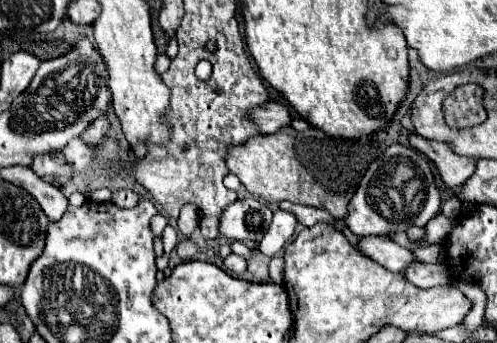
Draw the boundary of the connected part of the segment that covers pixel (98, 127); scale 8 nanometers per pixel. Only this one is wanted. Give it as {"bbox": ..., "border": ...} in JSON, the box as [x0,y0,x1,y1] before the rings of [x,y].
{"bbox":[81,118,111,144],"border":[[[97,118],[87,130],[85,130],[85,134],[81,136],[85,142],[89,142],[89,144],[97,144],[105,134],[109,134],[109,130],[111,130],[111,122],[109,122],[109,118]]]}

